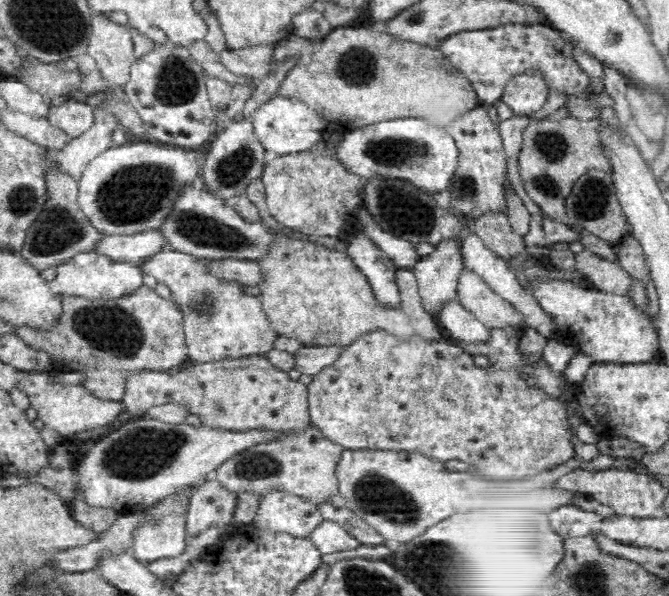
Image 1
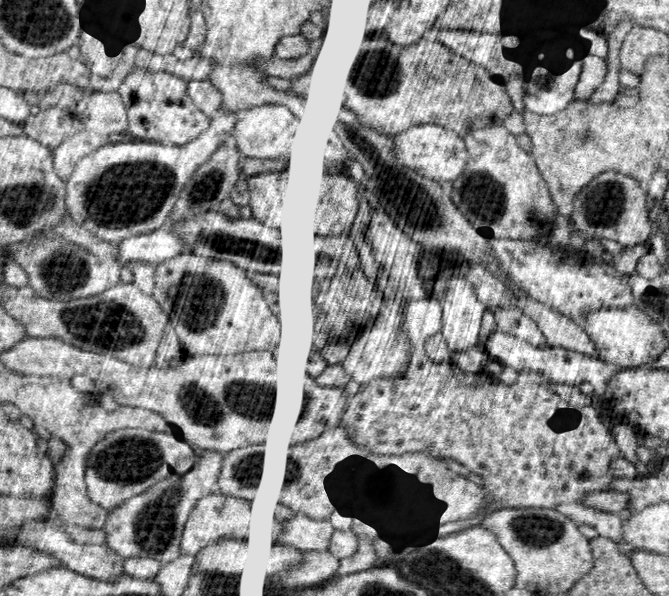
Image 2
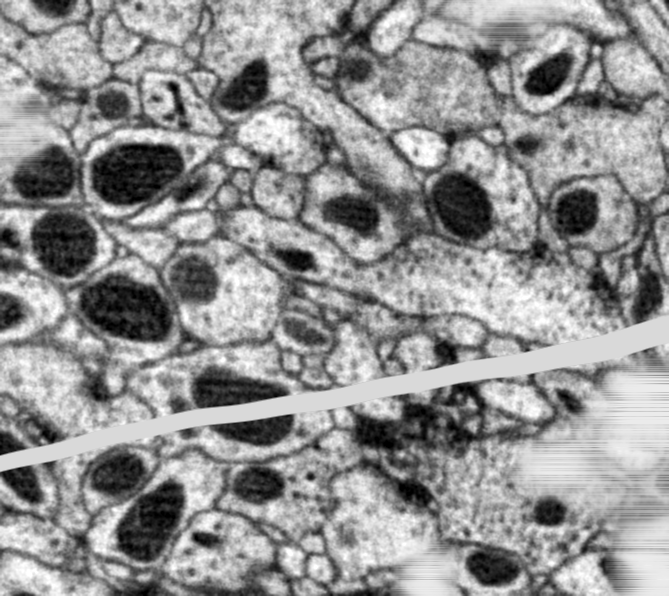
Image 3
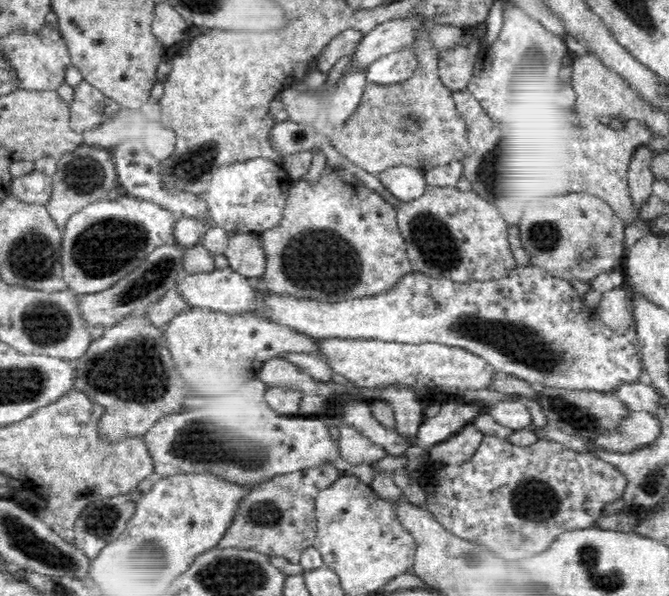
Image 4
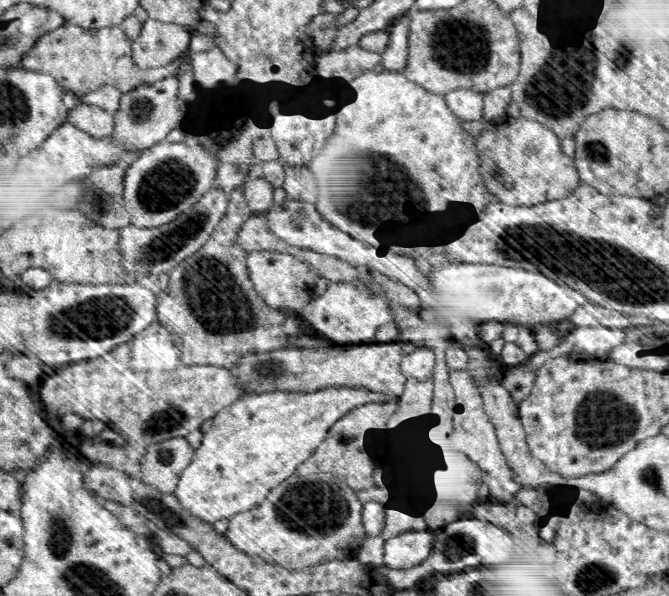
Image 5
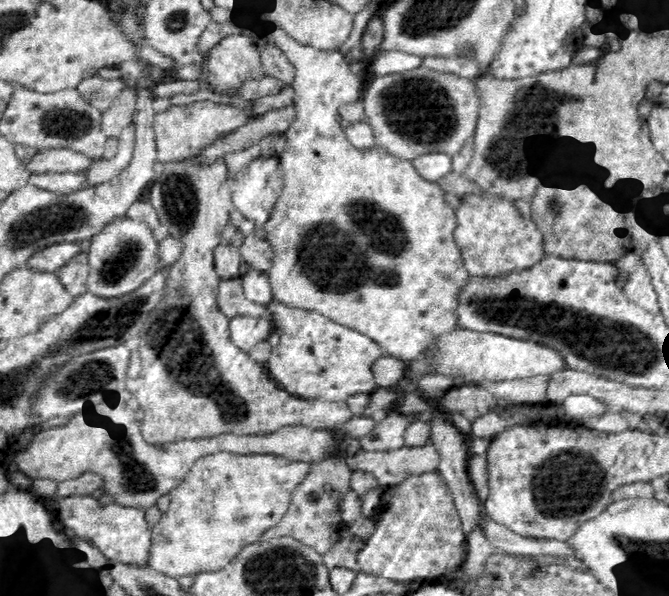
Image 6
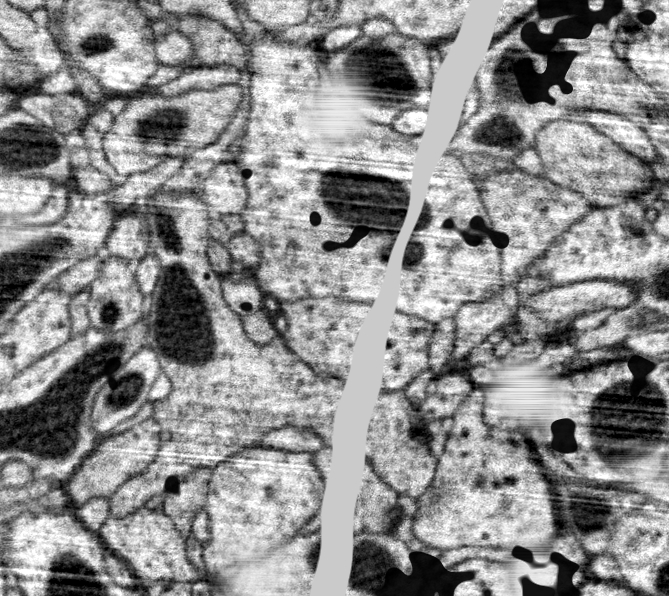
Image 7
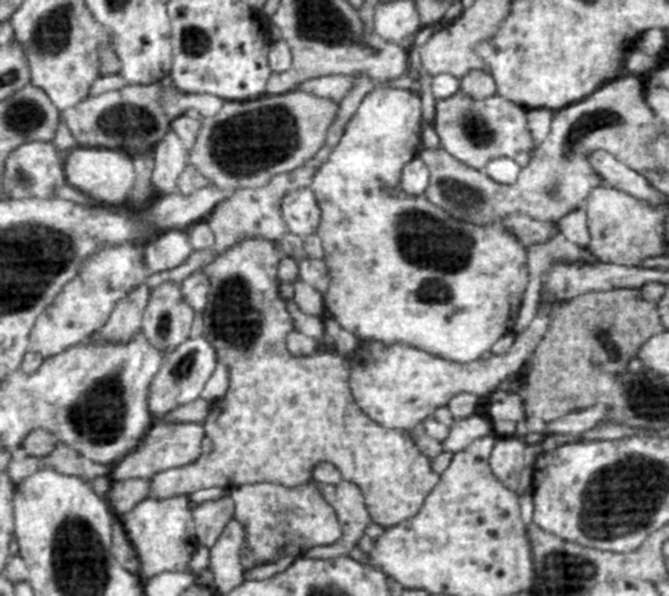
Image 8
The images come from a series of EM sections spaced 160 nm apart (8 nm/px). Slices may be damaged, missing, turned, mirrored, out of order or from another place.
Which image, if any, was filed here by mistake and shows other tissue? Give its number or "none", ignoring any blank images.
none

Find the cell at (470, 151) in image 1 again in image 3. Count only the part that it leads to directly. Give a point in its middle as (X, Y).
(481, 198)

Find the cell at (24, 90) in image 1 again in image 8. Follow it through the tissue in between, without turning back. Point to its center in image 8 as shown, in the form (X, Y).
(35, 170)

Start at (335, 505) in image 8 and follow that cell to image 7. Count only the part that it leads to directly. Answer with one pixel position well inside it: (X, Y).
(376, 508)

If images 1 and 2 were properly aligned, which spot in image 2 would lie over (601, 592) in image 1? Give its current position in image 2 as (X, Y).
(623, 595)

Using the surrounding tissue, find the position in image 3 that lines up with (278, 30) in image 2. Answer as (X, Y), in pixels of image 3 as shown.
(291, 22)

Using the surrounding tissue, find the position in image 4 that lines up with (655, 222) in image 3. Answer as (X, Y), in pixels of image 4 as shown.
(628, 240)

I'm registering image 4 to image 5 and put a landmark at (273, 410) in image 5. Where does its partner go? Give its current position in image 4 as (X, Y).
(207, 484)

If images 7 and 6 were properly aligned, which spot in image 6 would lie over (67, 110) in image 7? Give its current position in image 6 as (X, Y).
(119, 94)

